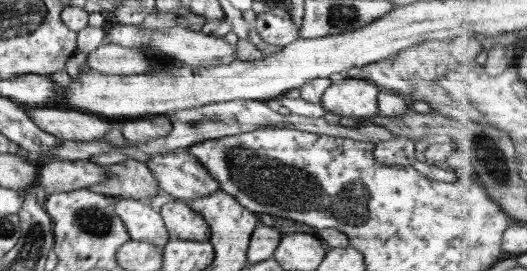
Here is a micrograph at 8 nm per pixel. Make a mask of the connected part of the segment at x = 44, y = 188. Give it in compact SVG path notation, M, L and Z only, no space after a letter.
M90 160L51 161L39 169L36 187L43 197L101 185L106 179L104 166Z

